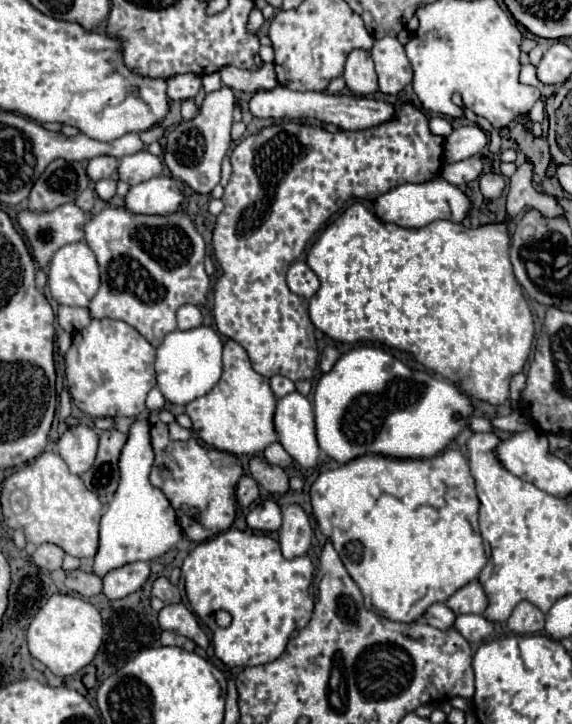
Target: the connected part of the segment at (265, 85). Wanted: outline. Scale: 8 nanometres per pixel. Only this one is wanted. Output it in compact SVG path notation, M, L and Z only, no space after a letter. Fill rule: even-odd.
M266 62L256 70L240 70L236 66L226 66L220 72L220 78L226 86L238 90L238 92L258 92L258 90L270 90L278 86L274 64Z

